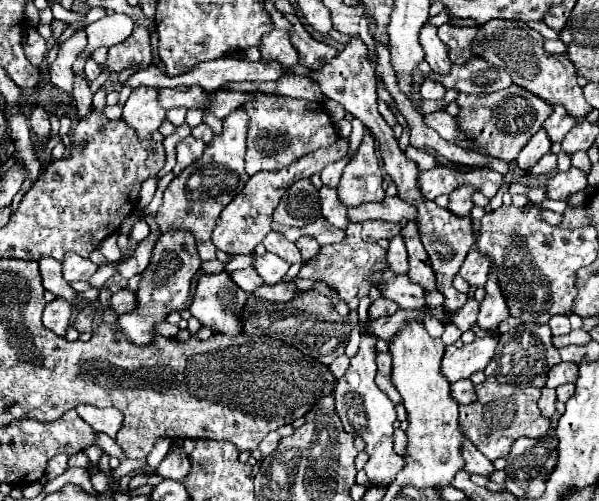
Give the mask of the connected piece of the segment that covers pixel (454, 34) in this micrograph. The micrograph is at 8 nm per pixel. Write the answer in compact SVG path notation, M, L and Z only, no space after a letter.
M450 22L438 28L438 36L446 44L448 58L452 60L452 64L466 64L470 58L478 56L472 52L472 44L476 42L476 32L478 32L478 26L460 28Z

